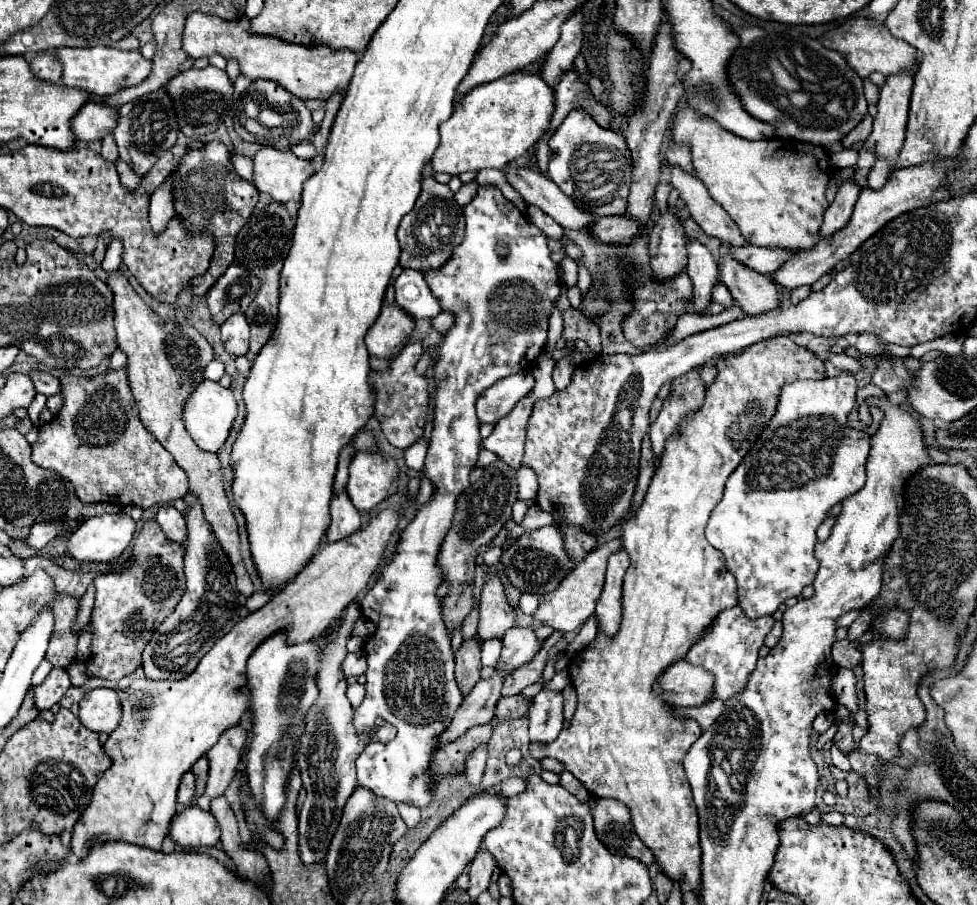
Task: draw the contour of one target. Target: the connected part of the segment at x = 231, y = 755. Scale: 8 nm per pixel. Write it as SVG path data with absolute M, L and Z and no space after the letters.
M236 725L226 729L226 733L222 733L218 743L206 753L210 763L208 785L206 785L206 793L196 799L196 807L208 811L210 801L226 791L232 777L236 775L244 743L246 743L246 731L240 725Z

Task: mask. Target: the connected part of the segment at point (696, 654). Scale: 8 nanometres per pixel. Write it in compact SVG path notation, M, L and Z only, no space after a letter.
M736 605L734 609L726 609L724 613L720 613L712 629L694 645L694 649L690 649L686 661L692 665L702 665L716 677L714 699L726 701L726 697L732 697L734 693L742 691L750 673L756 667L758 651L764 645L764 637L772 629L772 625L774 625L774 617L760 617L758 621L750 621Z

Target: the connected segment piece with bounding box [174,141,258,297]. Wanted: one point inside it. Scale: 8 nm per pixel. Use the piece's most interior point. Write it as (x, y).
(209, 195)

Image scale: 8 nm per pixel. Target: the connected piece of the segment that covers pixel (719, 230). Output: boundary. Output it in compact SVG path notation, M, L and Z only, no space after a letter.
M670 167L670 183L680 193L680 197L686 201L688 211L692 213L692 219L708 233L718 237L722 243L728 243L730 247L742 247L746 245L746 239L742 237L738 225L730 219L730 215L710 197L704 183L684 173L678 167Z

